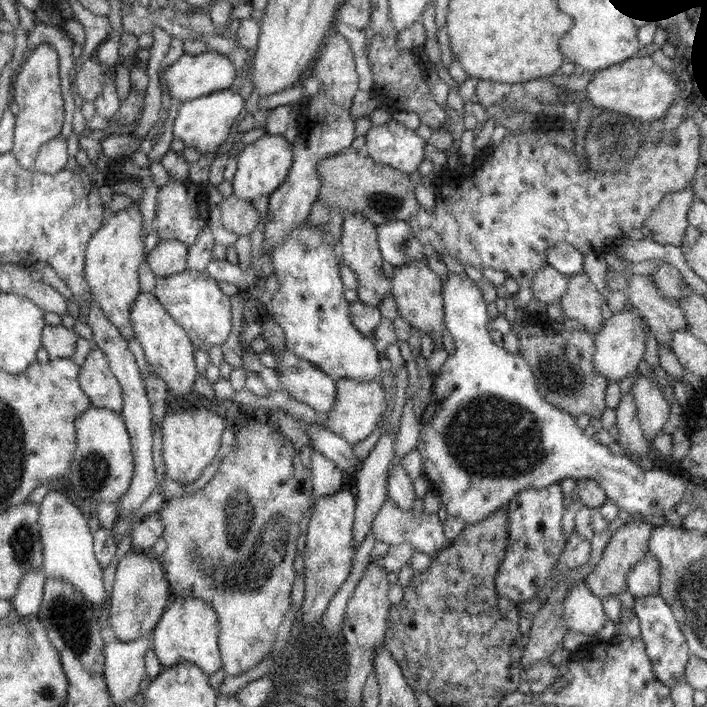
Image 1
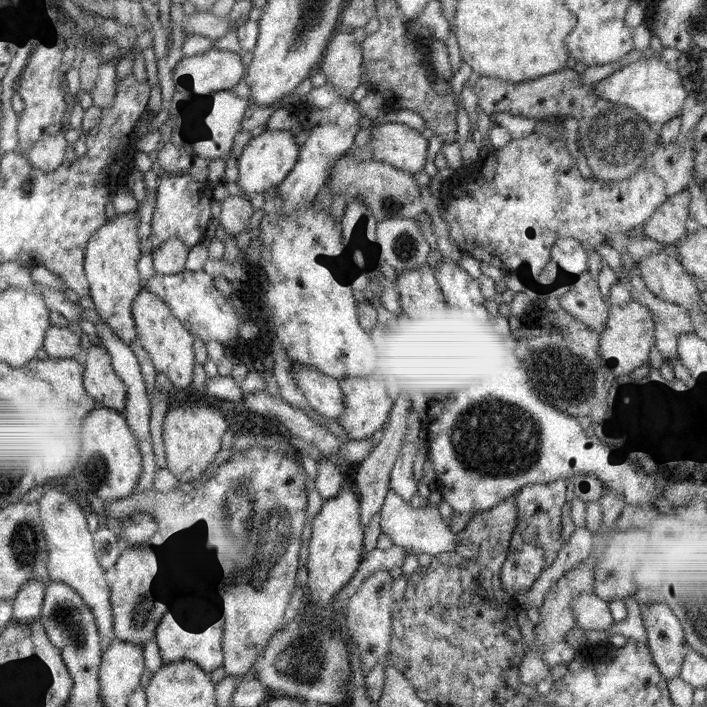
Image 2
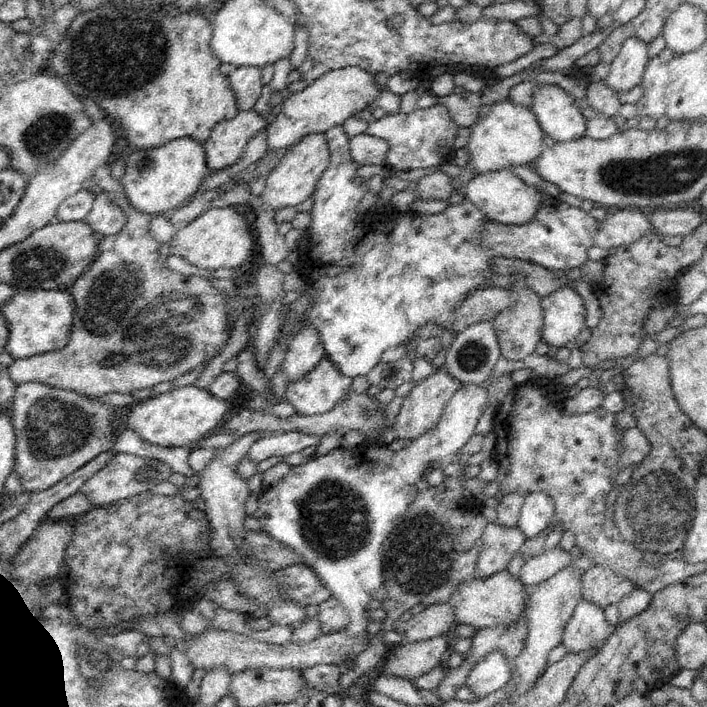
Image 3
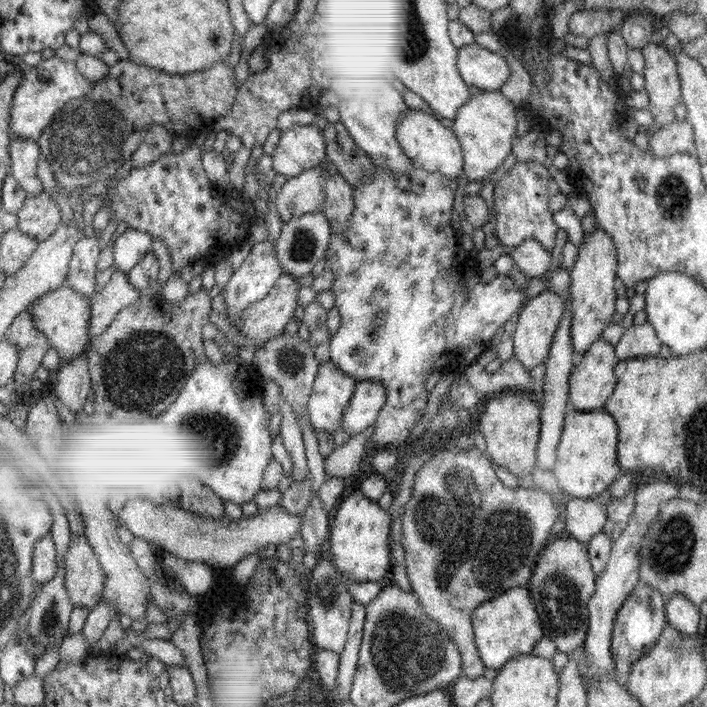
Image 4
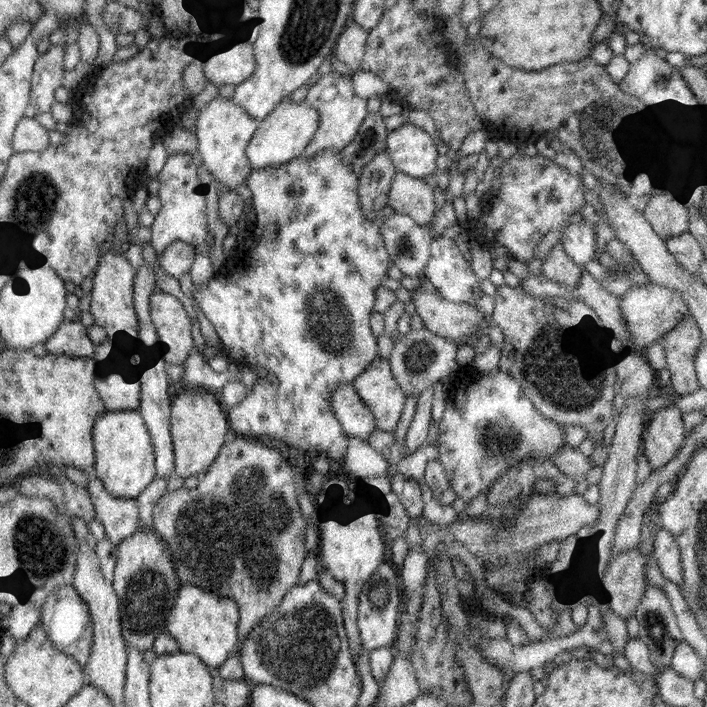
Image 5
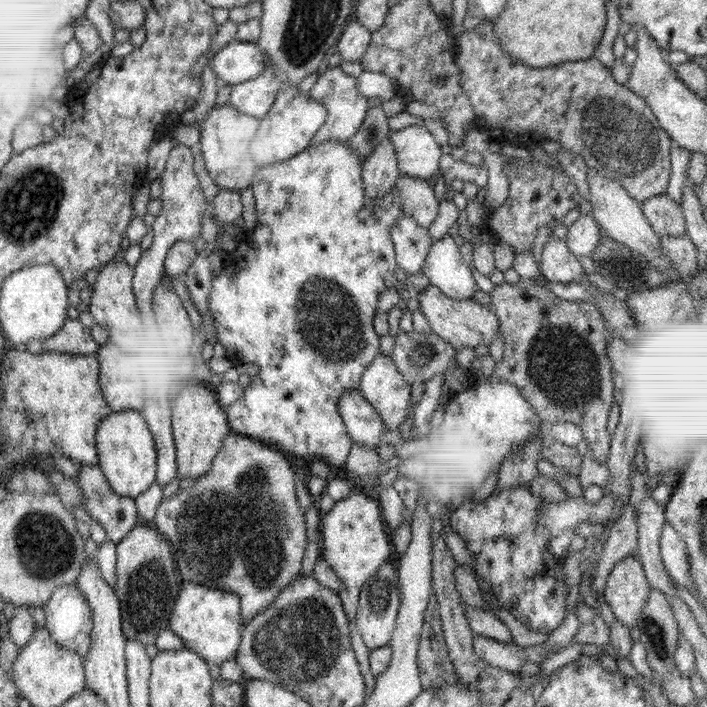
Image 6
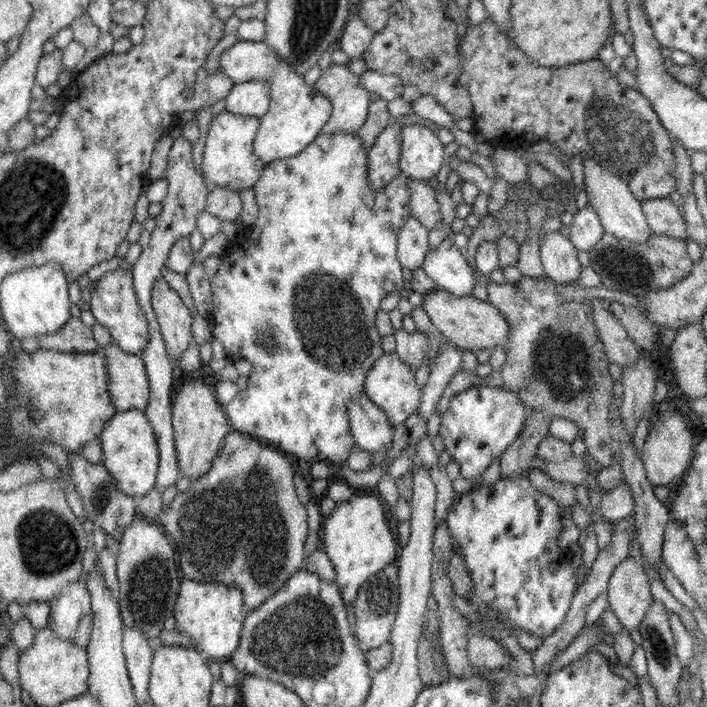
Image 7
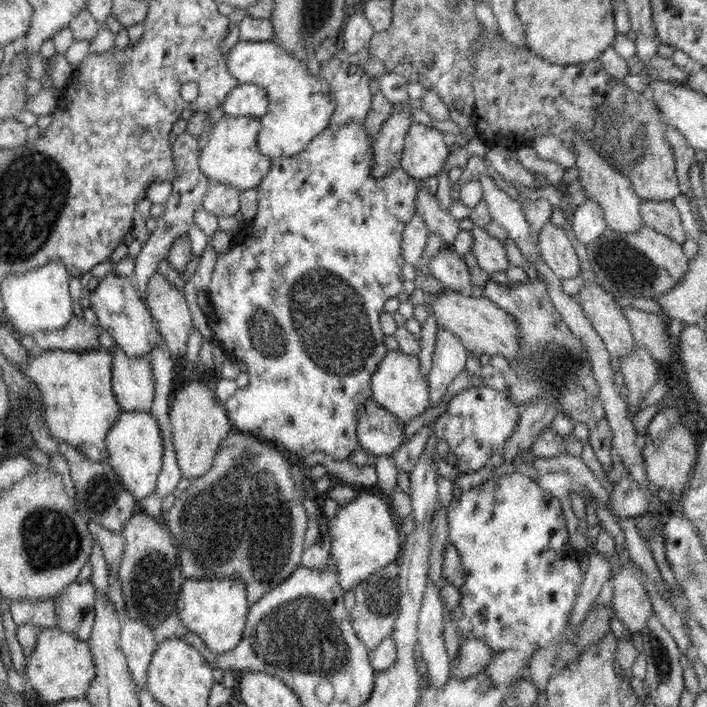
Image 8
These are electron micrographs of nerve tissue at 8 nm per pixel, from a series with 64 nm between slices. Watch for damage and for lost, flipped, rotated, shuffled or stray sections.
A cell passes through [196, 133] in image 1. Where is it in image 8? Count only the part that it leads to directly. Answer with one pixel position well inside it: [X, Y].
[232, 157]

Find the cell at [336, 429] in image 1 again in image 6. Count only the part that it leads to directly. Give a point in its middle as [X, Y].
[390, 394]

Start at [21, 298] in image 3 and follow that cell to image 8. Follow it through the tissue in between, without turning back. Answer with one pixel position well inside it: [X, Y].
[217, 610]

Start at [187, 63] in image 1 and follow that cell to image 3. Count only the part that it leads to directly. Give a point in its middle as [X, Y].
[560, 118]

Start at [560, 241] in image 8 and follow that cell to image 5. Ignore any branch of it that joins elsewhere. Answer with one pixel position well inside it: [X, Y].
[559, 267]

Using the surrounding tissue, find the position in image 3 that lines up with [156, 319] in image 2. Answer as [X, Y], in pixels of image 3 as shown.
[305, 159]

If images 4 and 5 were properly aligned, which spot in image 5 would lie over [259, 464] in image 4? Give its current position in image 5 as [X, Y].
[447, 464]

